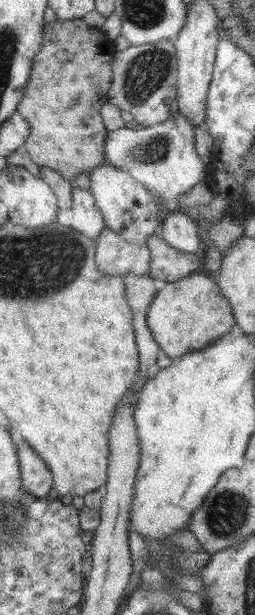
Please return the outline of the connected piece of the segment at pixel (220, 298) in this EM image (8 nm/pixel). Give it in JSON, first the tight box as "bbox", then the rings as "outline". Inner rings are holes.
{"bbox":[147,270,237,359],"outline":[[[206,270],[192,272],[180,280],[168,282],[162,290],[157,291],[147,312],[147,325],[152,331],[154,340],[171,359],[212,344],[216,339],[219,339],[219,336],[230,333],[230,328],[235,324],[237,322],[230,303]]]}

